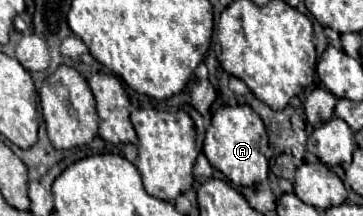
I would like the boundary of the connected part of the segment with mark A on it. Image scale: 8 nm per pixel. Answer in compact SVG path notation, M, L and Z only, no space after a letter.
M223 106L213 114L211 126L207 128L207 134L205 134L203 154L207 156L209 164L213 168L217 168L231 184L235 184L235 186L255 186L255 184L259 184L267 178L269 164L267 164L263 150L267 150L267 132L265 132L263 120L249 106Z

